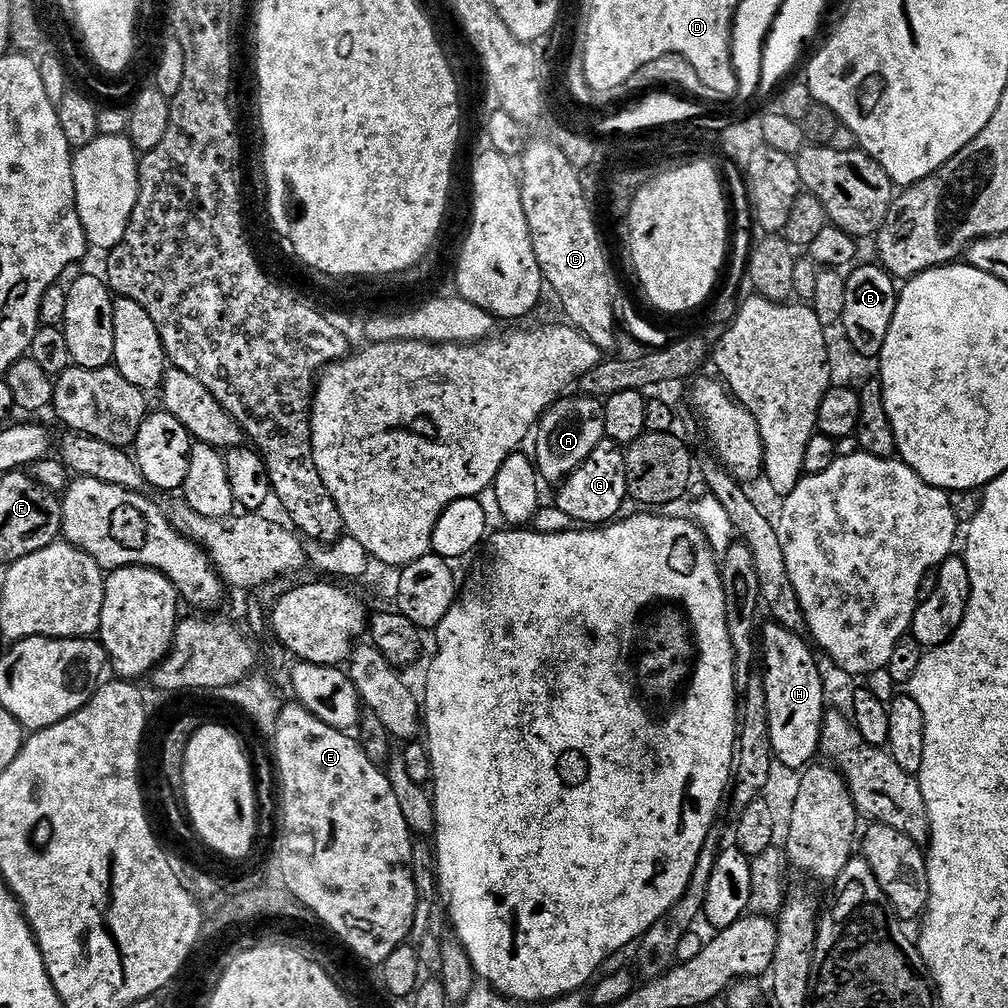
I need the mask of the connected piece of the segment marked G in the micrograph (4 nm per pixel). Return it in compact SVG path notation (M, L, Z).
M605 438L585 461L568 475L568 479L559 485L560 493L554 500L555 507L570 514L570 518L580 526L603 526L615 521L625 511L624 500L629 499L624 453L625 449L621 445Z

